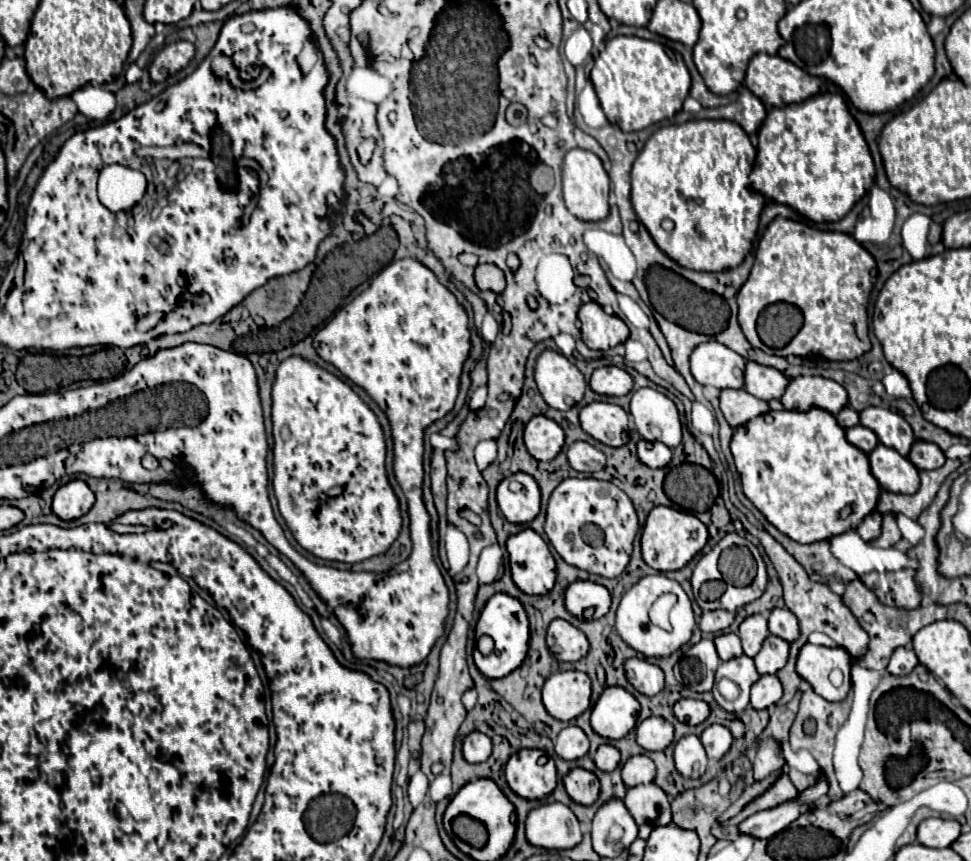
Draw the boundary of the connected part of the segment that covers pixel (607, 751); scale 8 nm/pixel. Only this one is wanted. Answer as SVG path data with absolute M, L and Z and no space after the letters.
M602 744L594 754L594 764L604 772L612 772L620 764L620 752L612 744Z

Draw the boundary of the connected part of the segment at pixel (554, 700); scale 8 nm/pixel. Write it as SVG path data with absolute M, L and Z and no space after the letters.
M578 670L554 672L542 688L546 710L558 720L572 720L590 706L590 676Z

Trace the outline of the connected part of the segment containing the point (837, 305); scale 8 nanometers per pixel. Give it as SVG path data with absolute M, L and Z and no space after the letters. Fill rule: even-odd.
M778 216L768 224L764 236L760 238L752 272L750 272L746 284L742 286L742 290L738 292L738 308L740 308L738 322L740 322L742 332L746 334L748 342L754 348L760 348L768 354L778 354L778 356L794 354L794 356L802 356L802 358L804 356L820 356L820 358L834 360L834 362L856 360L864 352L870 350L868 298L874 288L876 276L878 276L878 270L876 270L874 258L856 240L852 240L852 236L848 236L844 232L822 232L822 230L810 228L804 222L796 222L796 220L788 220L788 218ZM774 302L794 302L804 314L804 326L802 326L800 310L770 310L772 306L768 306L768 304L774 304ZM764 306L768 306L768 308L758 318L758 334L756 334L756 328L754 328L756 316L760 314L760 310Z

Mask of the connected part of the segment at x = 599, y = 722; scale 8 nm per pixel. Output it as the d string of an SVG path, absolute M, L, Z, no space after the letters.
M608 686L592 708L592 728L602 738L624 738L634 726L640 712L638 700L620 686Z

